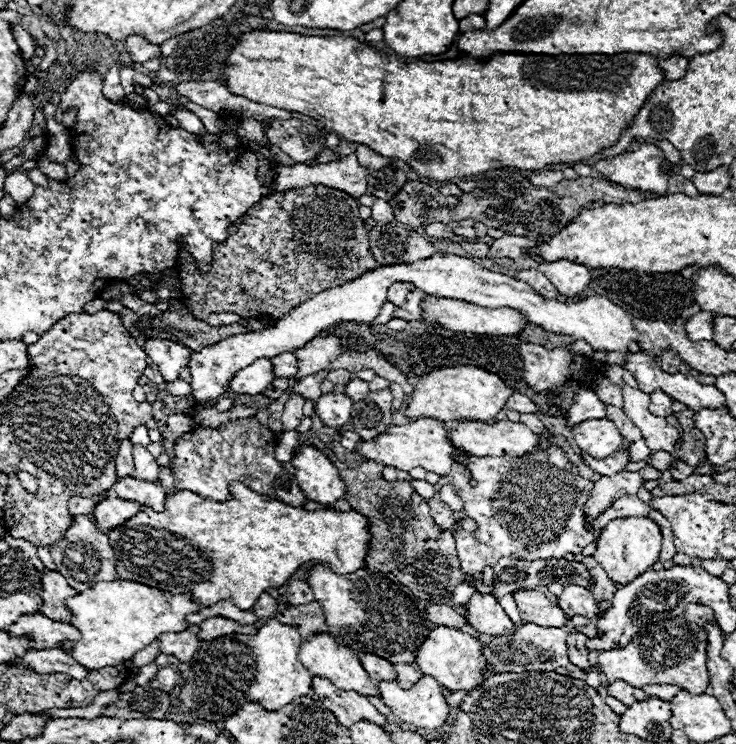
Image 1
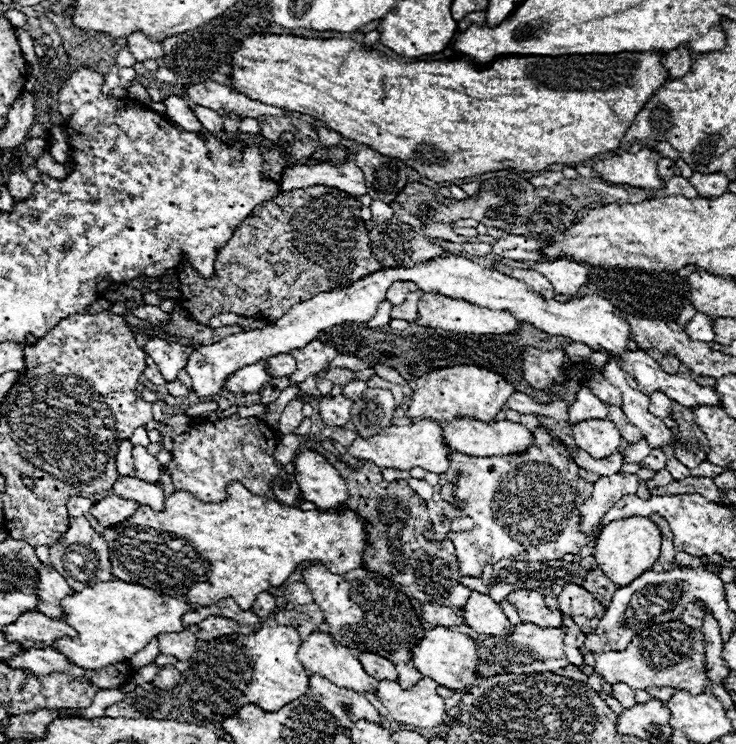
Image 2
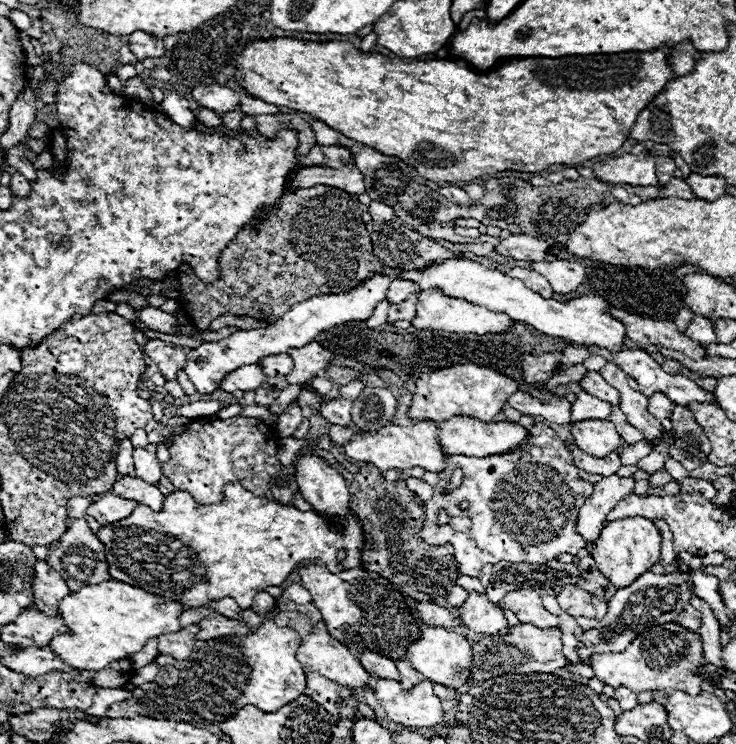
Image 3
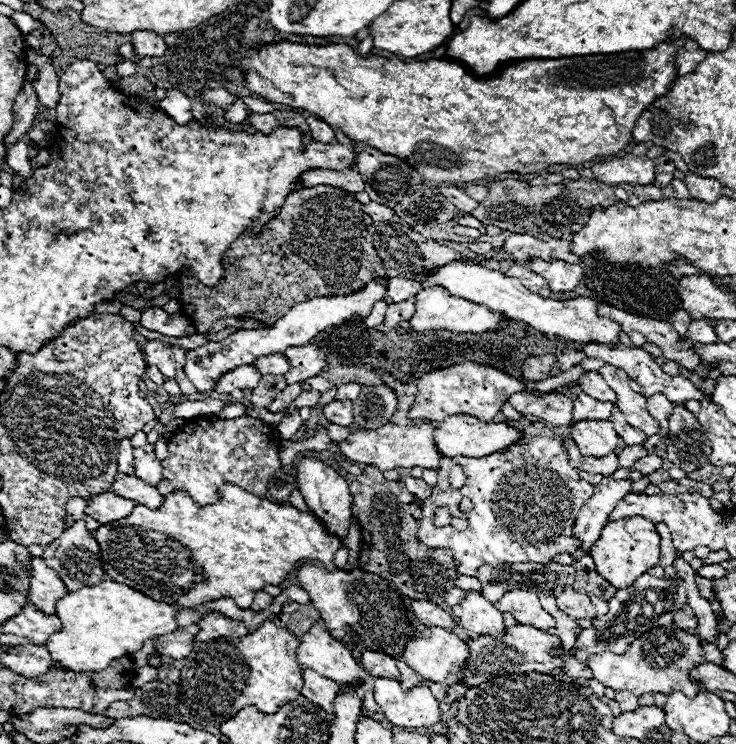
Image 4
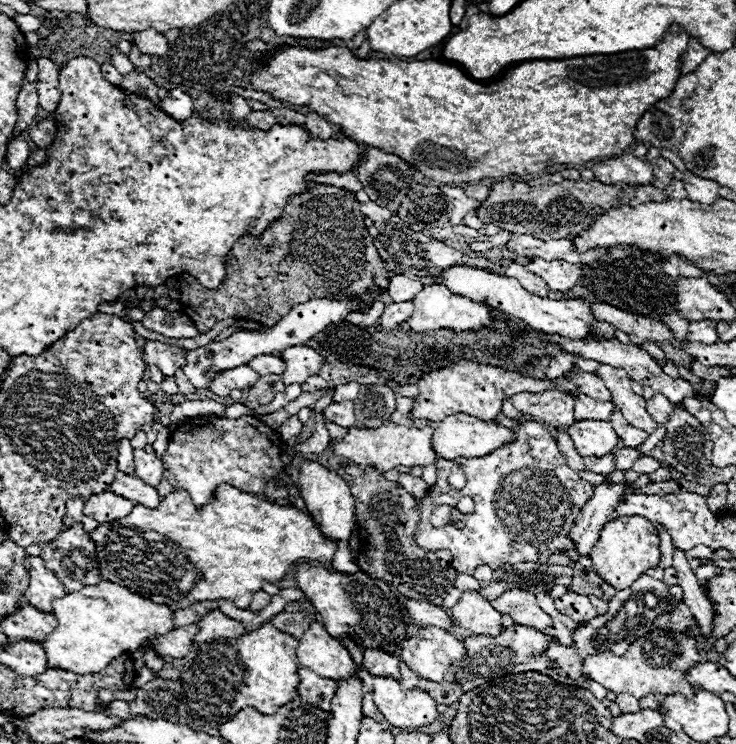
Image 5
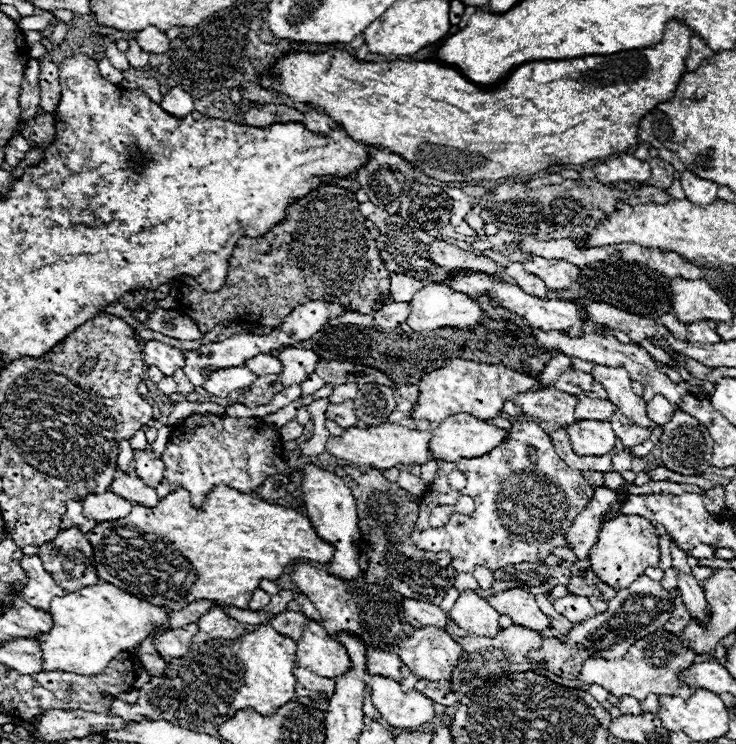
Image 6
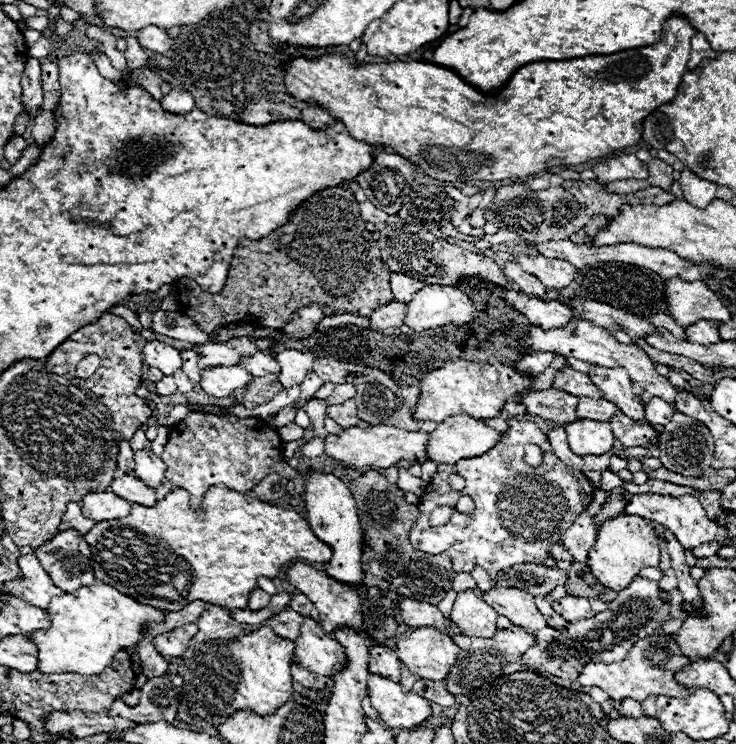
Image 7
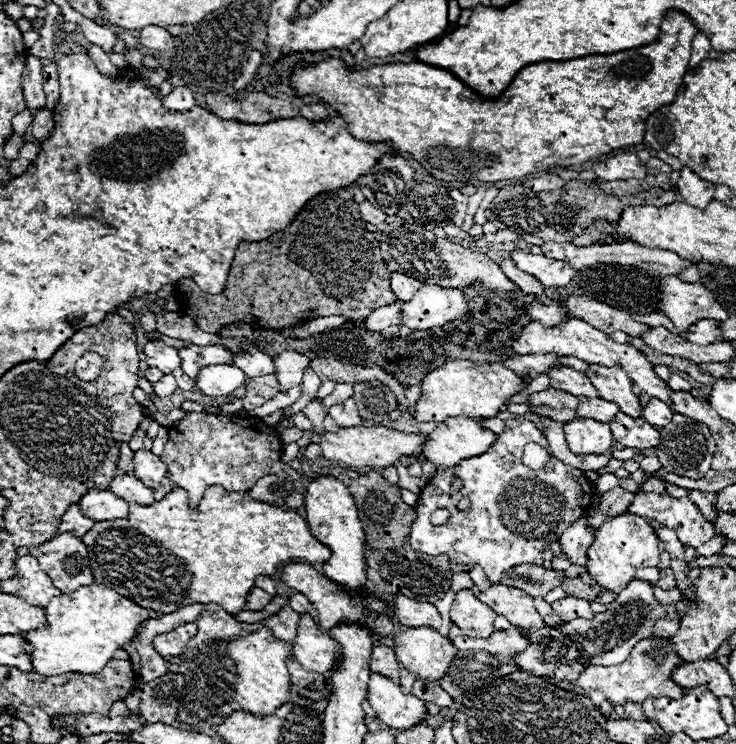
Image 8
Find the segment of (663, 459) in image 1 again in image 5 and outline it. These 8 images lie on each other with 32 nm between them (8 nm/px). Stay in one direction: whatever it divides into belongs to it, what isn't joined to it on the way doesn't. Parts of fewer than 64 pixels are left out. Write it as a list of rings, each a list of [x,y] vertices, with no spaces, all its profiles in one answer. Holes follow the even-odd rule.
[[[642,456],[642,458],[638,458],[638,460],[634,462],[634,466],[632,466],[632,470],[638,472],[638,474],[650,474],[650,472],[654,472],[656,468],[660,468],[660,460],[656,460],[656,458],[652,458],[652,456]]]

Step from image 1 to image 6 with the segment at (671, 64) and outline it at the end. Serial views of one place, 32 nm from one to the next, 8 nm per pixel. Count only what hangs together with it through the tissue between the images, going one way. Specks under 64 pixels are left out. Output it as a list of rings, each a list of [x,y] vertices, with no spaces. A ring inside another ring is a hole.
[[[692,36],[692,40],[690,40],[690,52],[688,52],[688,58],[686,58],[686,66],[684,66],[684,70],[686,70],[686,72],[692,72],[702,60],[710,58],[712,54],[714,54],[714,52],[702,42],[702,38]]]

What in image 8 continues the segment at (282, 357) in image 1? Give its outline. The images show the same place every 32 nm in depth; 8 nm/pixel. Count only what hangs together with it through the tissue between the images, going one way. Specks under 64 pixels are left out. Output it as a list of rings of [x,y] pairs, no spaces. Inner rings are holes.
[[[264,352],[238,356],[238,358],[234,360],[234,366],[238,366],[240,370],[244,370],[248,378],[266,376],[266,374],[274,374],[274,372],[276,372],[276,366],[274,366],[272,356],[268,356],[268,354],[264,354]]]

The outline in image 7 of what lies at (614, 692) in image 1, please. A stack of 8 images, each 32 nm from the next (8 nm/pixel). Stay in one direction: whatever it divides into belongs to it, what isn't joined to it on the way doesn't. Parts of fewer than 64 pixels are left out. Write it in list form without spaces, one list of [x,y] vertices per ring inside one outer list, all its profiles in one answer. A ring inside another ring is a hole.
[[[626,698],[626,702],[620,704],[620,710],[622,710],[624,716],[632,716],[632,718],[638,718],[638,716],[644,714],[640,702],[636,702],[636,700],[632,700],[632,698]]]

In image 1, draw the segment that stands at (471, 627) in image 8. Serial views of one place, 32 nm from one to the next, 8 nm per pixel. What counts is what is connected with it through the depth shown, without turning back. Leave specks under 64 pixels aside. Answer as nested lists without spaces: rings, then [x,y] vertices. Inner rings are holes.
[[[476,592],[466,604],[466,620],[480,634],[512,634],[516,624],[492,594]]]

